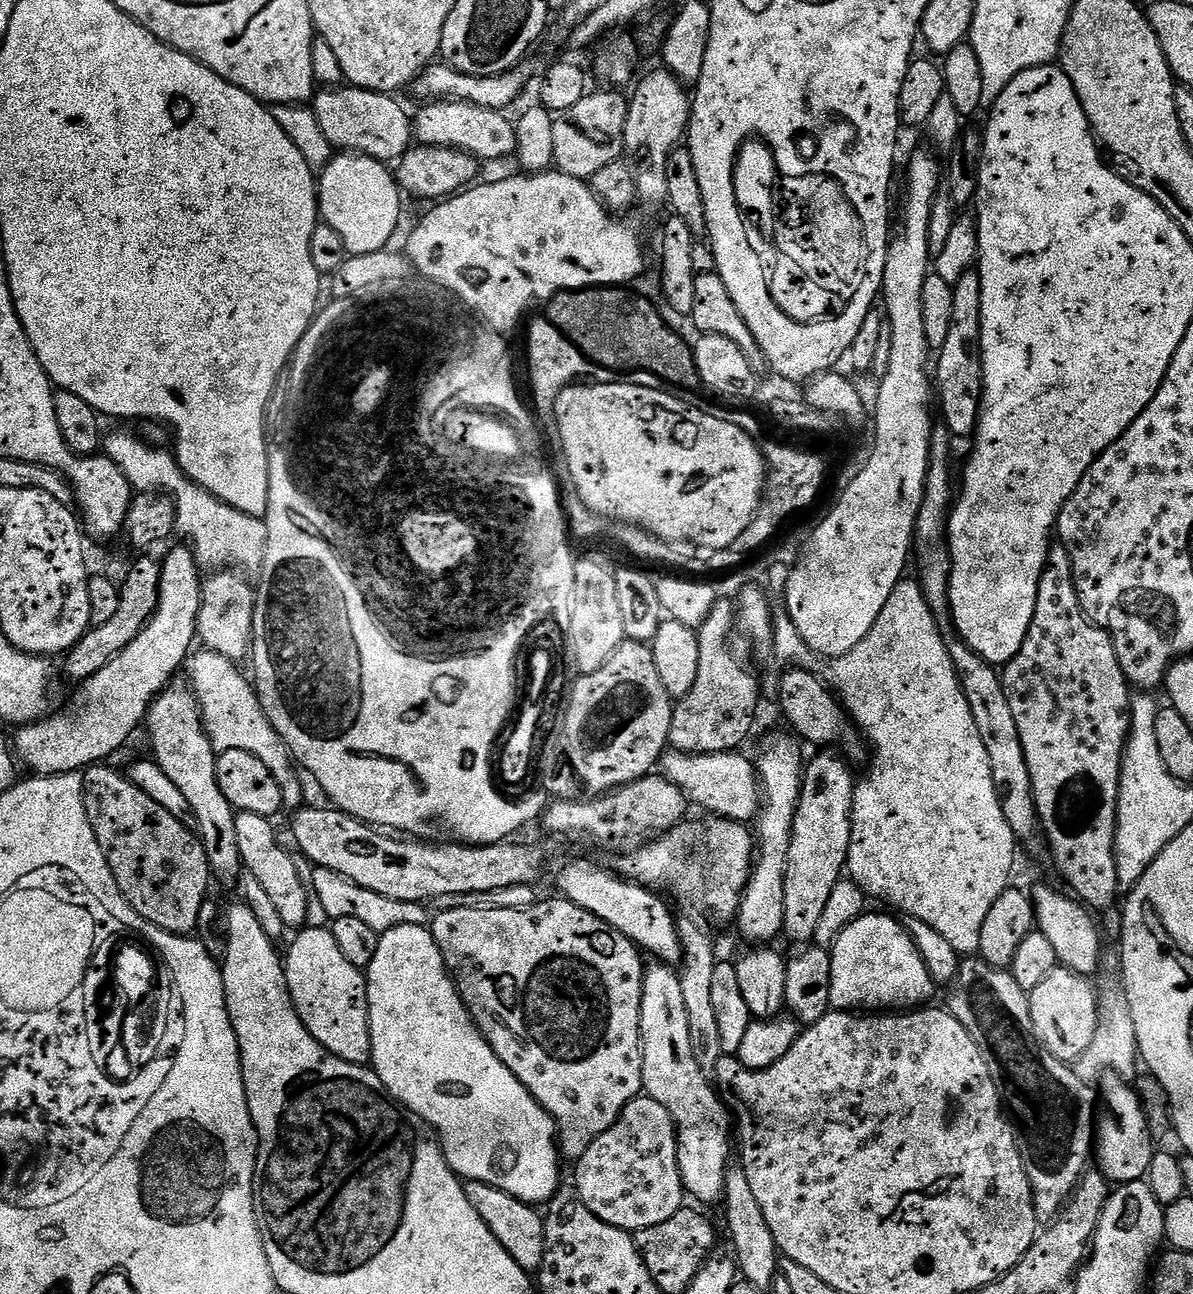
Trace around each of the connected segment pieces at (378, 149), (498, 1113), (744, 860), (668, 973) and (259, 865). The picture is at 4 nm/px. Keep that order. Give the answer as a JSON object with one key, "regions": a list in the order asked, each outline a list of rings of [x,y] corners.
{"regions":[[[[328,86],[314,96],[314,111],[322,134],[330,138],[333,149],[348,154],[372,156],[385,162],[399,161],[413,147],[414,124],[402,105],[391,95],[351,86]]],[[[421,923],[418,925],[400,925],[383,933],[378,942],[378,954],[374,954],[374,962],[370,962],[370,966],[366,969],[366,979],[368,982],[368,1021],[370,1022],[370,1038],[372,1039],[370,1064],[378,1074],[382,1086],[386,1086],[386,1090],[390,1090],[390,1094],[398,1103],[403,1104],[405,1108],[409,1108],[411,1112],[423,1118],[425,1124],[438,1137],[438,1143],[444,1153],[446,1162],[457,1176],[465,1181],[486,1182],[490,1186],[518,1198],[524,1204],[547,1205],[552,1197],[561,1191],[560,1160],[562,1161],[562,1153],[558,1147],[556,1121],[532,1097],[530,1090],[526,1090],[526,1086],[522,1086],[522,1082],[503,1064],[498,1058],[498,1054],[494,1054],[494,1050],[488,1045],[476,1023],[472,1021],[472,1016],[464,1005],[464,999],[457,992],[456,983],[452,981],[448,967],[444,965],[444,959],[438,950],[436,939],[433,938],[431,931]]],[[[719,816],[704,818],[708,820],[692,819],[685,819],[677,828],[644,847],[621,855],[619,875],[657,893],[677,896],[692,908],[705,908],[720,920],[731,921],[740,908],[740,899],[752,873],[753,833],[738,821],[721,820]]],[[[652,962],[644,969],[640,1047],[644,1050],[644,1092],[654,1098],[654,1102],[662,1102],[676,1124],[678,1170],[685,1193],[704,1204],[712,1204],[715,1200],[717,1203],[724,1195],[724,1183],[730,1167],[728,1155],[734,1152],[734,1124],[709,1073],[703,1072],[698,1062],[694,1062],[694,1050],[690,1050],[690,1022],[686,1018],[686,1001],[682,999],[682,982],[673,965]]],[[[237,812],[238,850],[242,850],[244,867],[249,868],[251,873],[258,878],[260,885],[274,902],[285,929],[300,930],[309,923],[310,888],[305,877],[304,880],[300,877],[300,868],[292,861],[291,854],[280,845],[280,840],[276,837],[276,828],[272,823],[273,821],[267,816]]]]}

